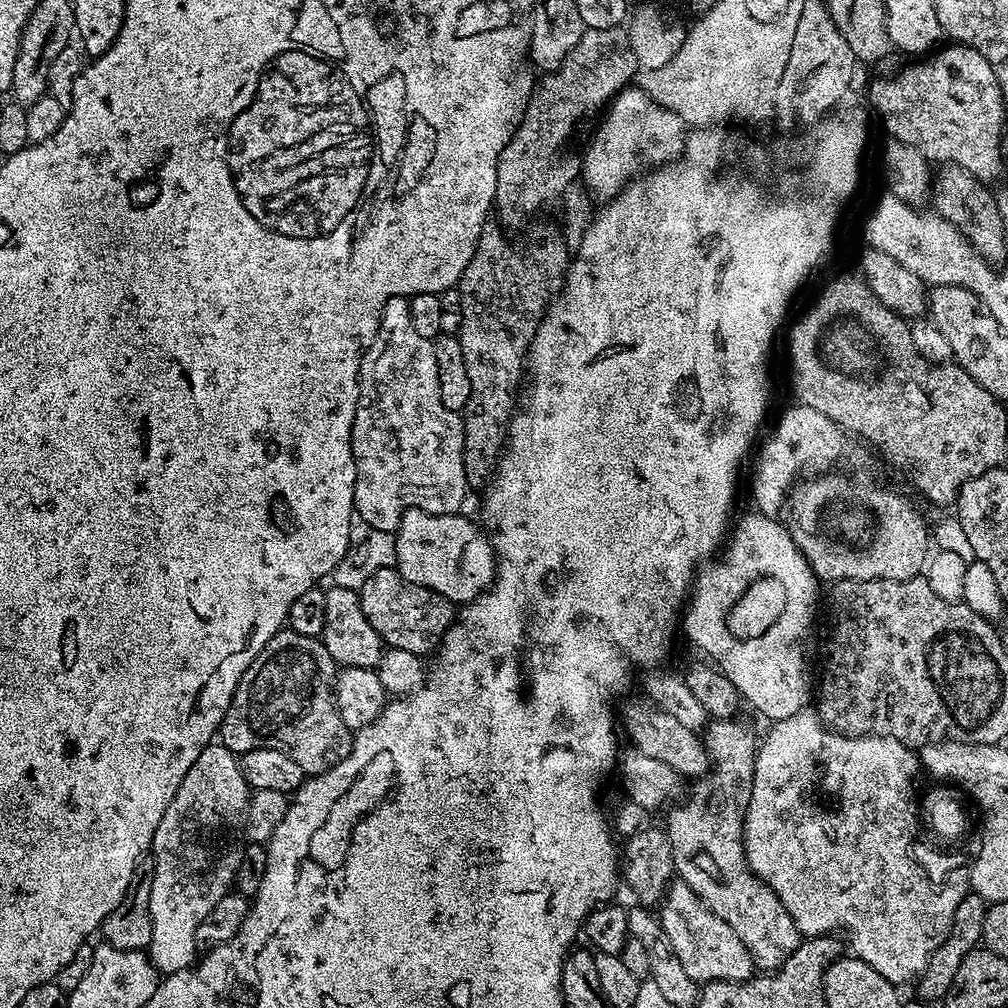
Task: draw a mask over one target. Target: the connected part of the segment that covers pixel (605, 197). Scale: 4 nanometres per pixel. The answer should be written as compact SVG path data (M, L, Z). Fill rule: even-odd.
M629 86L612 99L603 113L600 125L588 144L588 149L582 152L582 180L593 201L609 202L615 199L628 184L641 179L645 174L654 172L666 164L679 161L686 152L686 125L678 114L666 110L658 102L654 102L638 86Z

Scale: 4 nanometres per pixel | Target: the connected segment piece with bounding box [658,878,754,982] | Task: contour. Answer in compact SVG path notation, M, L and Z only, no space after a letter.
M673 879L668 891L658 908L658 919L662 930L666 930L666 938L670 938L670 946L674 946L674 954L678 954L686 974L697 982L711 982L713 980L750 980L754 975L754 965L746 946L738 939L738 934L714 914L686 886L682 879Z

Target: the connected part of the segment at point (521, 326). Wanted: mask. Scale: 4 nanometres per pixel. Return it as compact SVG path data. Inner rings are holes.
M489 223L482 230L482 234L478 238L478 246L474 250L474 258L470 258L470 262L466 266L466 270L460 276L459 290L462 294L462 326L458 333L458 339L462 346L462 358L466 362L466 375L470 377L470 402L466 402L462 413L464 421L464 469L466 470L466 478L468 479L469 489L483 489L485 485L491 481L496 465L500 462L500 454L504 451L508 442L508 427L512 425L512 417L516 414L518 407L518 393L522 388L522 381L526 376L526 365L528 363L528 351L534 342L534 336L538 334L538 328L544 321L544 317L548 314L548 309L552 307L552 301L560 294L561 288L564 286L564 278L568 275L568 266L570 263L570 251L564 240L563 230L559 223L555 224L539 224L533 223L527 229L525 238L521 244L511 244L507 240L505 229L501 228L499 223Z

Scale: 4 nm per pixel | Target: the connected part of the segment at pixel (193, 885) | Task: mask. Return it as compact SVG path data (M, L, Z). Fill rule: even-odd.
M213 742L208 744L194 758L194 766L186 770L186 778L178 786L178 794L170 798L170 806L166 806L166 814L162 814L162 822L158 822L158 830L154 830L150 859L152 861L152 881L150 882L150 942L147 954L152 959L157 973L180 972L190 968L198 959L196 931L206 917L222 902L224 896L233 891L236 879L237 861L228 856L216 853L216 844L212 835L219 828L227 826L231 820L239 821L248 807L250 789L246 778L242 778L240 761L237 753L228 749L225 744Z

